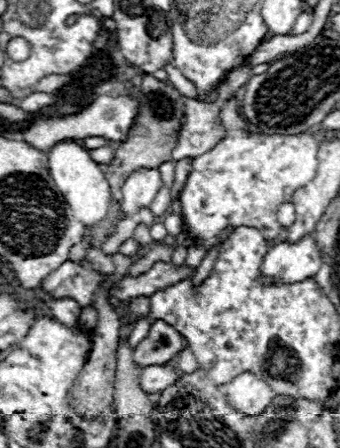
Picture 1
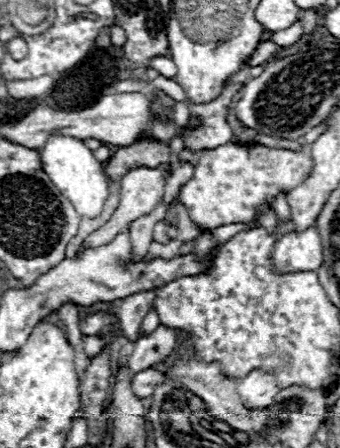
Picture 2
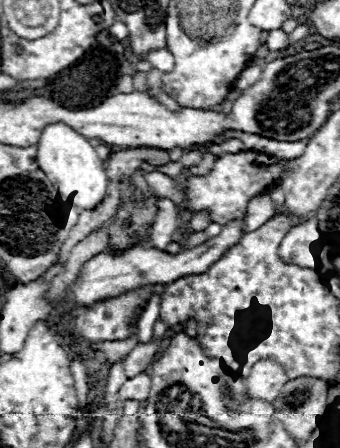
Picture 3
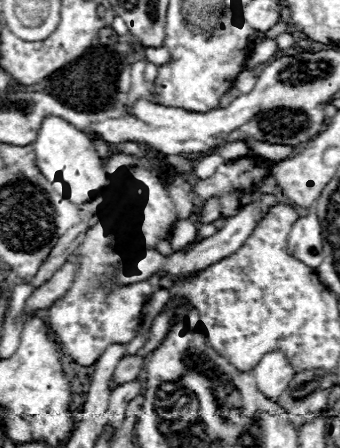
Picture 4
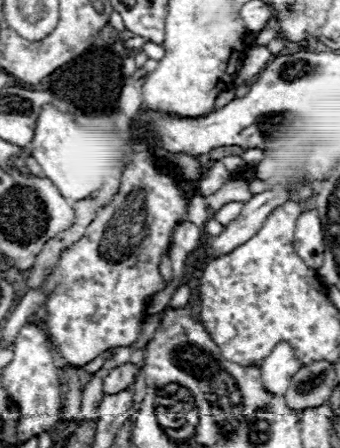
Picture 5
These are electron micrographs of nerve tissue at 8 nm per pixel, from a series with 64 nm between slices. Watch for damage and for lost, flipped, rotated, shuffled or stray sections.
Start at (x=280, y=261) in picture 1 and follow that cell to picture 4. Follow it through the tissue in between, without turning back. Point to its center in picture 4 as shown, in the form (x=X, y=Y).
(x=305, y=241)

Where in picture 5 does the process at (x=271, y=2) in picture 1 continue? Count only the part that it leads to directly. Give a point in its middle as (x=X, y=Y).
(x=257, y=14)

